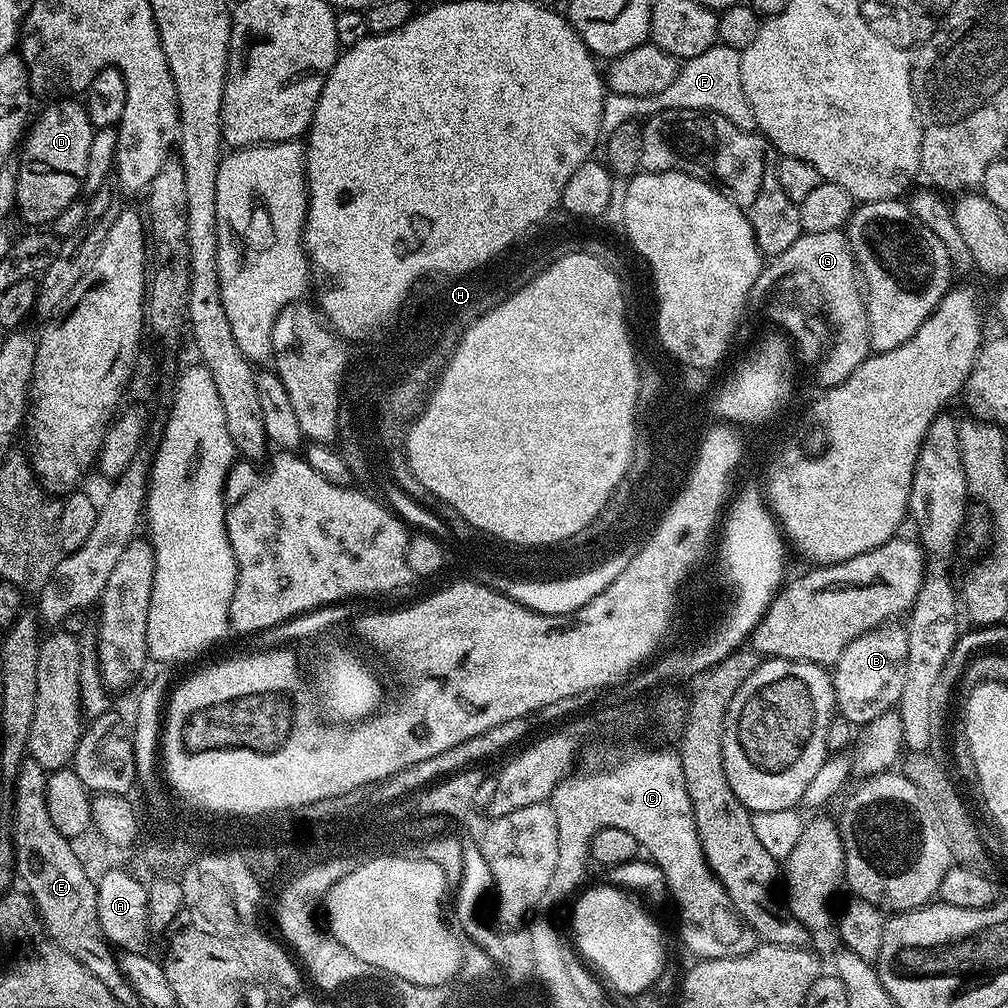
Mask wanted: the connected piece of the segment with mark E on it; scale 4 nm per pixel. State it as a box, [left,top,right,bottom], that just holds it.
[12,758,136,1005]

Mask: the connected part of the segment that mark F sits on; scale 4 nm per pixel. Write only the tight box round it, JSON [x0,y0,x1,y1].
[650,42,757,131]

